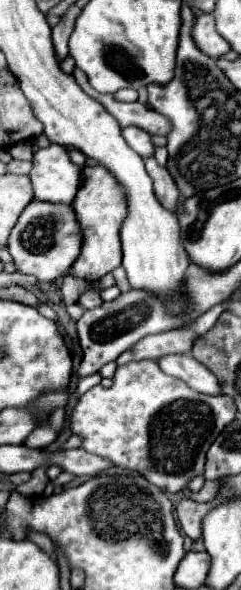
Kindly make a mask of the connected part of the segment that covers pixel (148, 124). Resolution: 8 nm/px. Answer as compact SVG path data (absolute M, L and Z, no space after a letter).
M75 69L73 77L75 77L75 81L81 85L81 89L89 97L93 97L95 101L99 101L119 121L121 127L135 125L135 127L145 129L151 135L167 135L167 131L171 131L169 119L165 115L159 115L157 111L149 109L147 105L143 105L139 101L135 101L135 103L121 103L121 101L115 101L113 95L103 95L99 91L95 91L87 83L87 77L83 75L83 71L79 71L79 69Z

